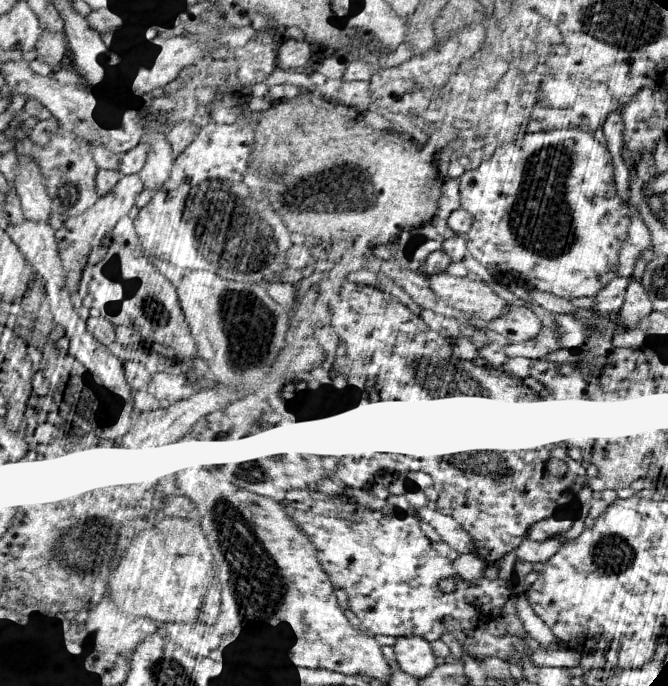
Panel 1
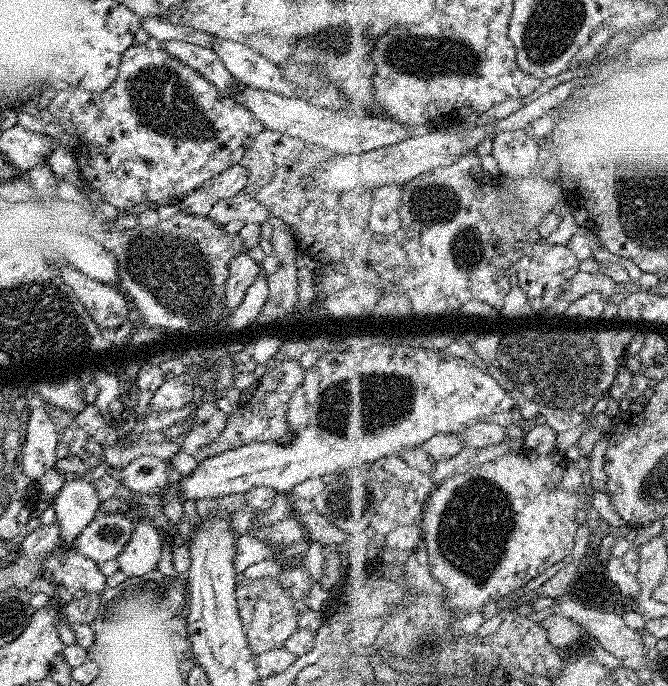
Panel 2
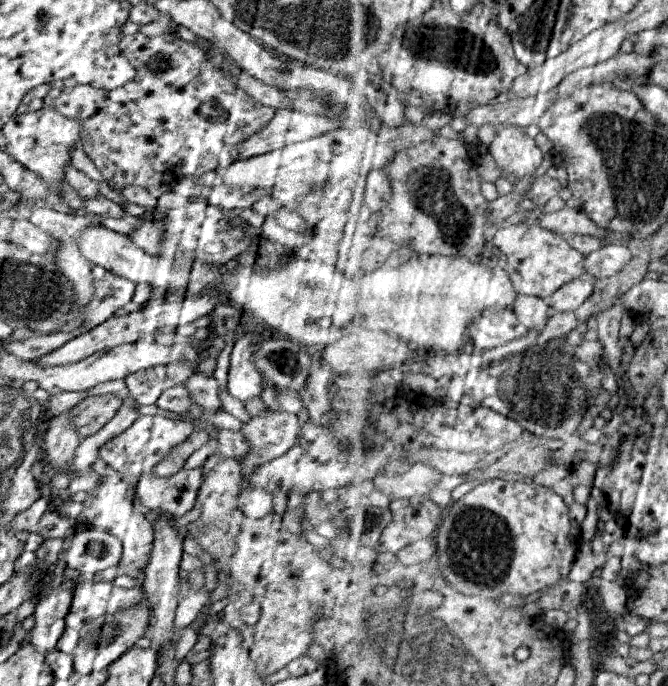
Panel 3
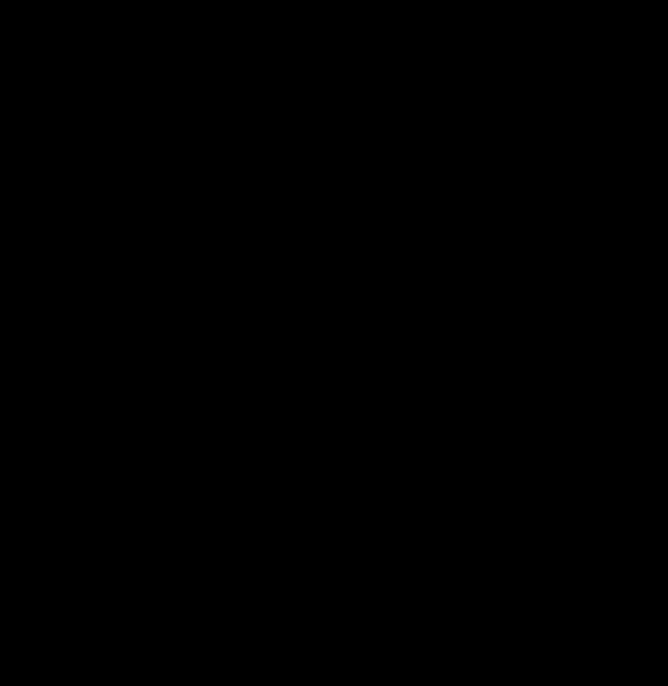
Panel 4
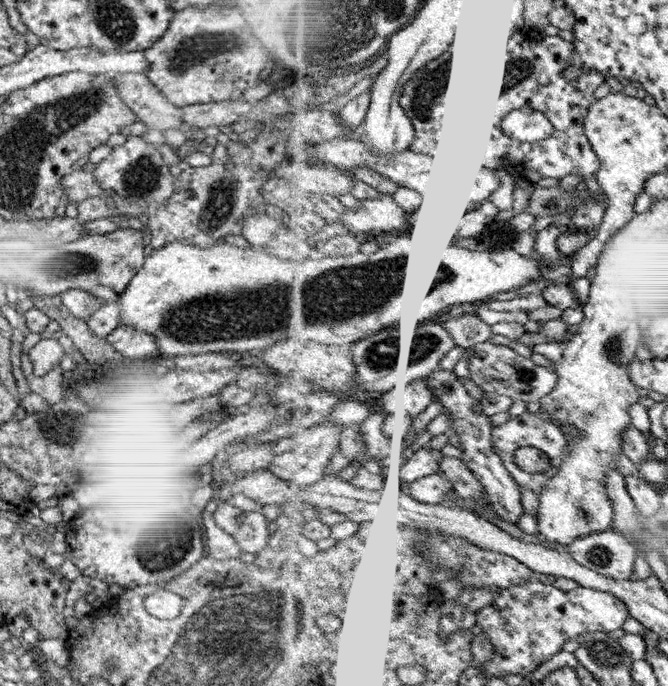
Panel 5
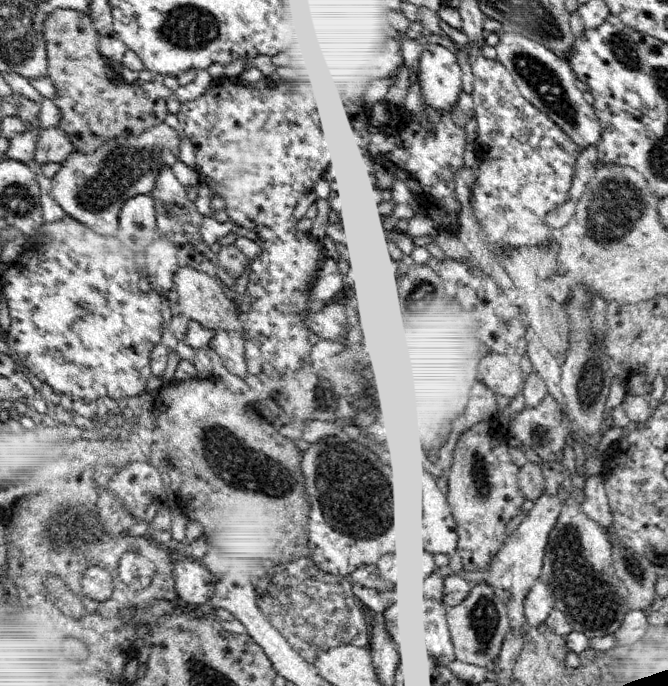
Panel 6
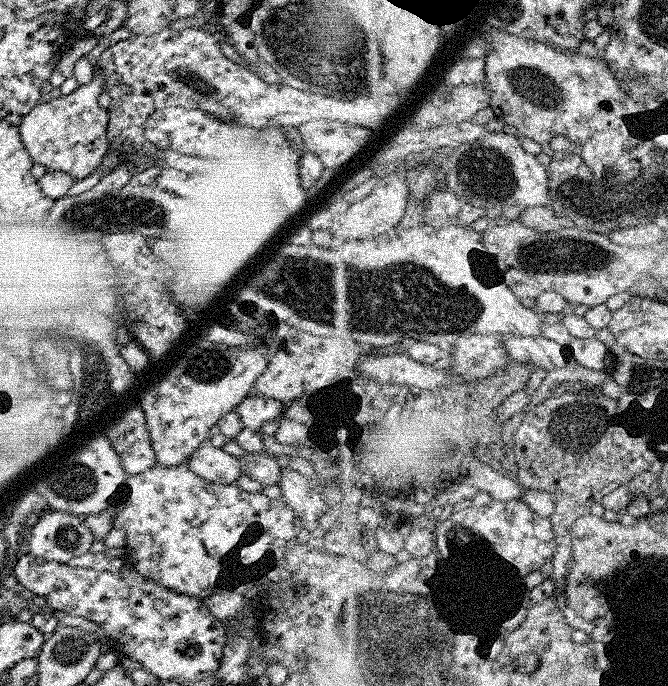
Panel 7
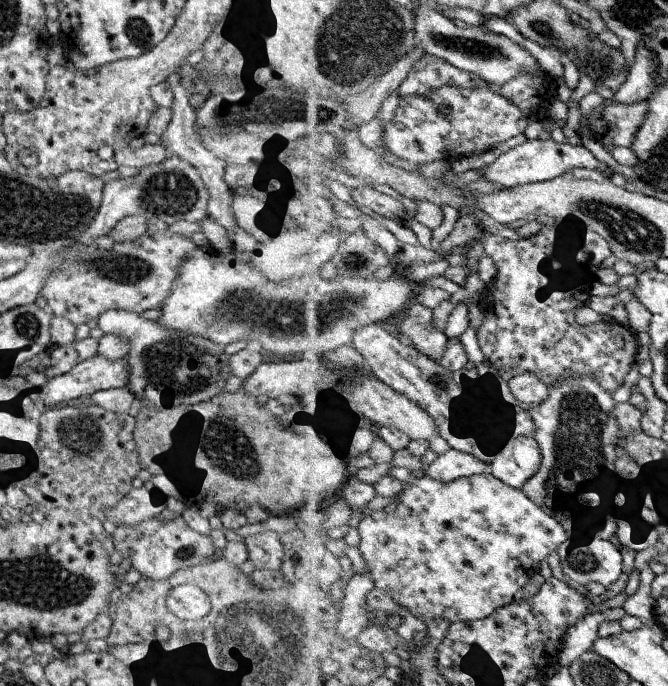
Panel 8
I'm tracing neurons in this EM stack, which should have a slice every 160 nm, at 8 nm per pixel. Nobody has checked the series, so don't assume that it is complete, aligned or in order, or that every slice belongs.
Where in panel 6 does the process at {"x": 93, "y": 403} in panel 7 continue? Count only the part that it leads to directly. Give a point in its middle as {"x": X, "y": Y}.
{"x": 91, "y": 187}

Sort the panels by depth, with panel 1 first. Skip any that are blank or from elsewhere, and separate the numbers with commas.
1, 6, 8, 7, 5, 3, 2

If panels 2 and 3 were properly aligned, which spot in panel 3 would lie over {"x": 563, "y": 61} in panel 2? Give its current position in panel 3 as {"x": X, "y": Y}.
{"x": 562, "y": 46}

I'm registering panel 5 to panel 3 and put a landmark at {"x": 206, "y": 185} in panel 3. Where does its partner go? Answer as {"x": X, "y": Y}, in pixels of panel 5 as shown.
{"x": 482, "y": 189}

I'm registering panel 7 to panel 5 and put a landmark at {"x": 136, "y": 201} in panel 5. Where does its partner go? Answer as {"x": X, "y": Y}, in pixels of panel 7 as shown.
{"x": 497, "y": 188}

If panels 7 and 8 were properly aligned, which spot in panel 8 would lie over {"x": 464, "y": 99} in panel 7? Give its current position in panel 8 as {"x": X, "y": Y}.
{"x": 181, "y": 120}

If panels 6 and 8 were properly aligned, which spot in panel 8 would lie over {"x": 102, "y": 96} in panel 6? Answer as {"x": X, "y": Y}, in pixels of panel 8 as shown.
{"x": 646, "y": 455}

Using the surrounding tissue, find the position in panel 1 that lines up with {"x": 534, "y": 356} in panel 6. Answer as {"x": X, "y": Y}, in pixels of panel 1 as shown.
{"x": 168, "y": 421}

